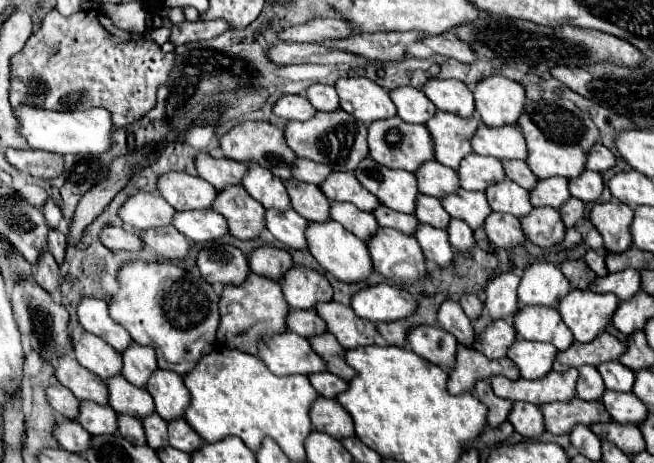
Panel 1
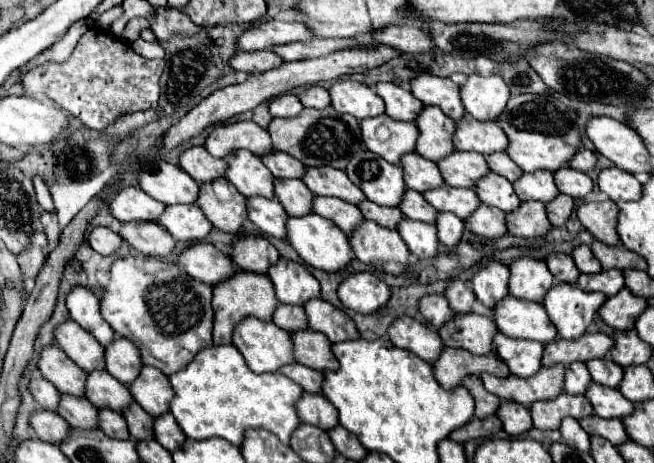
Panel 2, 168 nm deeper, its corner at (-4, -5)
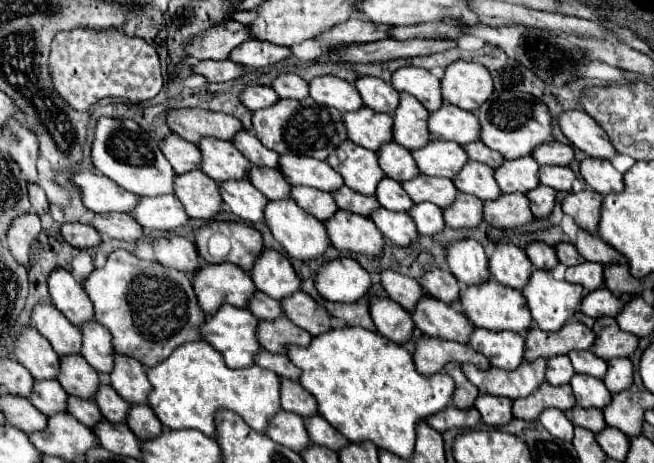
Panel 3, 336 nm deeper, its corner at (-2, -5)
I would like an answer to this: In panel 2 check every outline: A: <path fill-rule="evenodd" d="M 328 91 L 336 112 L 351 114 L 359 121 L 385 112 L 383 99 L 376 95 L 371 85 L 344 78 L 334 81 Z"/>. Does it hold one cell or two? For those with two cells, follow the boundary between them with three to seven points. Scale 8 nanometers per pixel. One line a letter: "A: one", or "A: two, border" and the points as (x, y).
A: one

